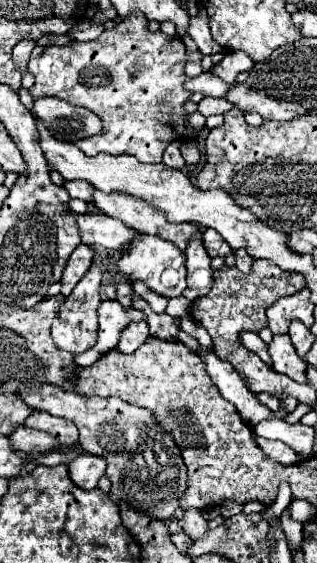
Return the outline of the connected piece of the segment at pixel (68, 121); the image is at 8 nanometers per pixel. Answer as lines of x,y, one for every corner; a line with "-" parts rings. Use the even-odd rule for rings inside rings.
42,97
34,101
32,113
44,121
56,139
76,143
104,131
102,119
96,113
86,107
74,107
56,97

